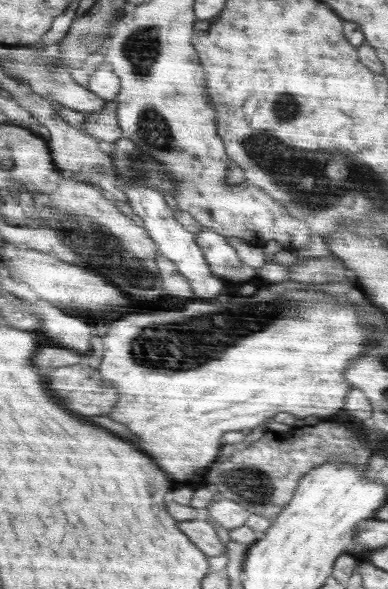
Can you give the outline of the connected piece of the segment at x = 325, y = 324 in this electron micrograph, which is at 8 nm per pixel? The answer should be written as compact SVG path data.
M263 284L256 294L245 297L238 293L226 305L216 303L216 301L190 301L178 309L168 309L168 311L162 309L156 313L134 313L120 321L114 321L110 325L108 333L102 336L104 343L100 343L100 345L104 345L104 347L98 347L98 349L104 349L101 351L104 355L102 355L100 367L97 367L100 369L100 373L104 373L104 377L108 377L110 383L116 385L116 389L120 389L120 409L116 409L116 413L110 413L110 417L114 421L120 421L126 427L130 427L128 431L134 435L132 441L136 441L140 445L140 449L148 449L148 453L152 453L152 457L156 457L156 461L160 461L160 465L164 465L164 473L168 473L168 477L172 477L174 481L188 481L194 477L192 473L208 467L216 459L216 453L220 449L220 437L226 431L246 430L246 427L253 430L254 427L266 423L268 417L272 417L280 411L296 413L296 417L302 417L300 422L308 415L318 415L318 417L336 415L342 409L344 397L348 395L348 391L352 387L350 383L344 381L342 373L344 373L346 365L362 353L364 345L370 343L368 331L360 327L360 323L356 321L356 315L354 315L354 311L360 309L360 307L356 307L354 301L366 301L366 299L356 297L356 295L363 295L360 288L350 295L352 297L348 297L348 295L334 297L323 291L313 290L312 286L310 289L274 293L274 291L268 290L268 284Z

